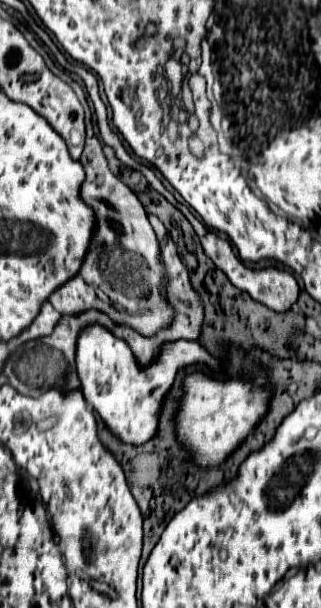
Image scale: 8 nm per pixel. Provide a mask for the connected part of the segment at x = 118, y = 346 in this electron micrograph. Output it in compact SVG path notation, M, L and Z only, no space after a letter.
M86 327L76 345L76 373L84 387L84 399L116 439L134 447L158 435L158 415L178 371L198 363L206 365L210 371L222 371L222 365L196 341L166 343L160 359L146 369L140 369L130 347L104 327Z

